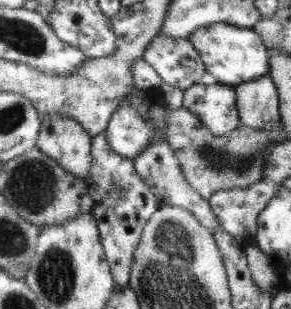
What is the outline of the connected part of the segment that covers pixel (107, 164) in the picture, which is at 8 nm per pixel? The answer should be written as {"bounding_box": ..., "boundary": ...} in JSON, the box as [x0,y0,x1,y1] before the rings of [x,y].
{"bounding_box":[88,132,160,287],"boundary":[[[106,132],[92,138],[92,169],[88,173],[88,194],[94,201],[91,215],[96,219],[100,243],[104,247],[114,280],[126,287],[133,263],[135,248],[140,245],[144,226],[160,207],[160,202],[152,194],[151,188],[136,174],[133,160],[114,153],[106,141]]]}

